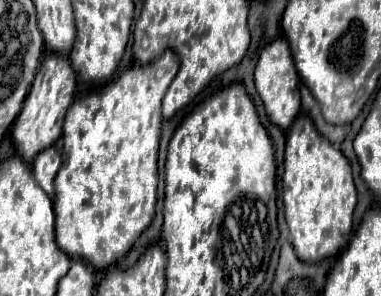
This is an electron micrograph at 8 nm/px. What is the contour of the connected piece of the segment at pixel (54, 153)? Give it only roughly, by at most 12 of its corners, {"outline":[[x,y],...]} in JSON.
{"outline":[[62,145],[48,147],[32,163],[38,185],[54,199]]}

